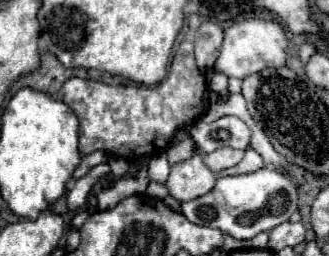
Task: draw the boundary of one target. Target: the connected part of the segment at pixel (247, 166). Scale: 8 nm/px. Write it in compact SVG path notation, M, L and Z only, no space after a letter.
M247 148L245 150L245 158L237 164L237 166L233 166L233 168L227 168L227 170L223 170L219 176L233 176L233 174L247 174L247 172L253 172L253 170L257 170L257 168L263 168L265 166L265 162L263 162L263 158L253 150L253 148Z

